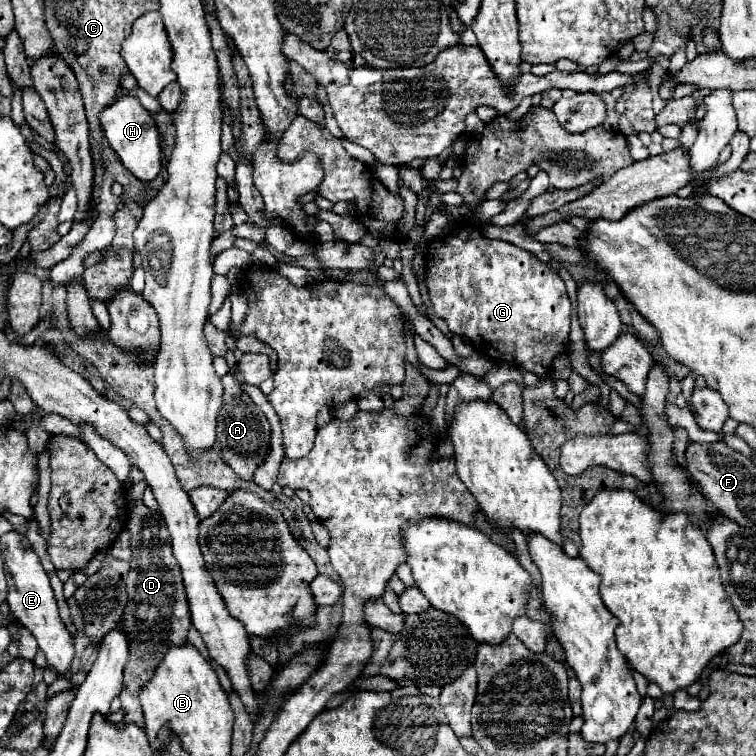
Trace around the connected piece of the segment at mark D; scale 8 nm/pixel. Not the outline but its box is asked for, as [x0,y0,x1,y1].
[121,482,191,728]

